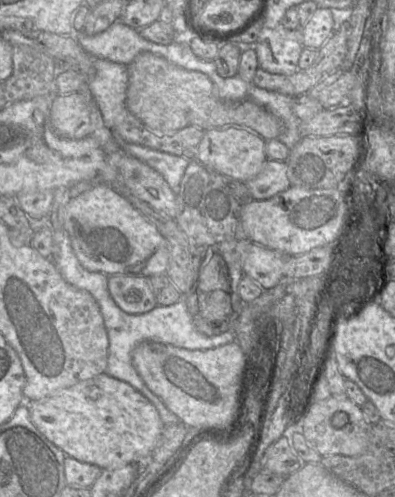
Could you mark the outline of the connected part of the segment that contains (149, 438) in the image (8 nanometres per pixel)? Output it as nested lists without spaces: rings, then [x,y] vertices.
[[[101,373],[54,396],[25,401],[35,427],[65,455],[103,469],[141,464],[154,450],[164,423],[157,408],[127,382]]]

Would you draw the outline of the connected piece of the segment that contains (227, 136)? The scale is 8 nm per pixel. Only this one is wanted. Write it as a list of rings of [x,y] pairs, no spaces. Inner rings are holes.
[[[235,127],[211,128],[205,130],[197,149],[196,160],[212,172],[247,182],[259,174],[268,160],[265,148],[266,141],[248,130]]]

